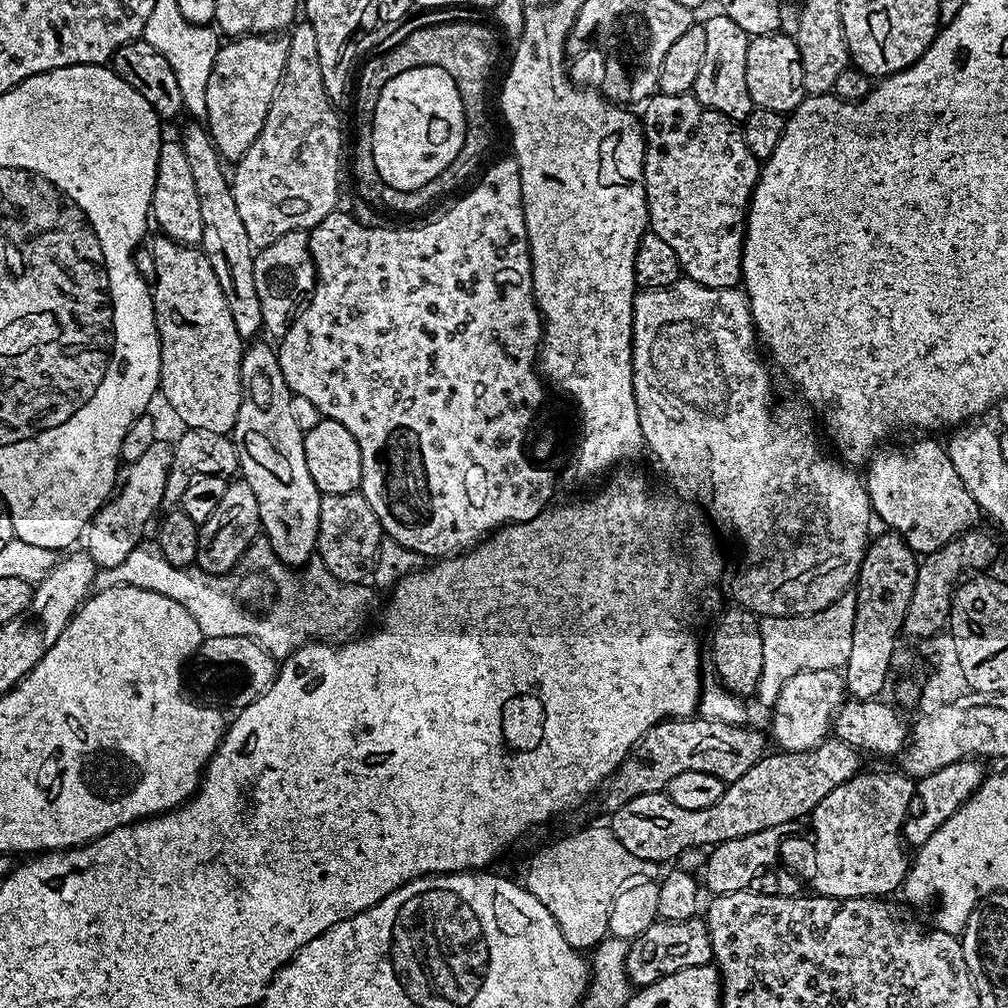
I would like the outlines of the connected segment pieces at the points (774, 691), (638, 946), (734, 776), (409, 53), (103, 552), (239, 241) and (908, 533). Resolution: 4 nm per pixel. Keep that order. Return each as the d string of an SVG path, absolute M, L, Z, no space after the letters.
M845 594L839 596L830 606L826 606L826 610L815 612L809 616L765 616L760 620L760 629L762 630L762 672L758 678L756 686L755 703L758 702L764 707L764 710L770 710L774 706L774 702L778 698L778 694L782 690L782 686L786 686L786 682L790 682L790 678L794 678L794 674L802 674L806 670L840 670L847 664L850 658L850 642L854 634L854 606L856 605L855 595Z
M693 918L674 922L673 920L657 919L637 939L628 945L626 954L626 975L633 986L653 984L670 974L678 974L678 970L686 970L690 966L702 966L712 960L712 947L708 925L703 919Z
M673 718L655 724L604 781L599 793L601 806L614 813L642 794L664 792L670 778L686 770L702 770L702 774L714 774L725 785L732 784L766 755L763 734L748 727L703 718Z
M456 20L453 24L428 24L425 28L416 28L409 36L404 36L393 48L380 52L363 61L354 81L354 120L370 120L374 122L374 110L378 102L378 94L382 94L382 86L390 82L390 78L398 78L406 70L414 70L418 66L438 66L454 78L458 90L464 98L464 145L458 150L458 158L438 174L426 186L413 192L395 192L393 188L381 187L378 192L379 203L388 208L401 208L402 211L416 212L427 204L443 198L452 192L476 167L481 167L480 159L488 152L492 144L492 120L488 117L488 83L492 80L492 71L496 68L496 40L488 28L480 24L467 24L464 20Z
M157 438L138 461L127 465L126 478L122 480L117 492L95 513L84 535L85 551L97 569L113 569L126 560L131 550L136 548L144 534L146 524L163 507L166 480L173 464L173 443L164 438Z
M188 122L182 135L186 158L190 161L190 170L194 177L194 187L198 189L198 207L202 209L202 238L199 247L210 258L214 274L218 274L218 286L226 294L226 306L230 306L230 318L234 318L234 330L238 330L241 341L248 342L261 335L262 306L258 302L258 290L254 286L254 258L256 252L246 235L246 225L238 214L238 205L234 203L232 181L229 173L224 173L225 161L219 149L208 135L203 123Z
M924 438L908 444L904 449L892 448L889 452L880 450L867 461L869 476L866 476L868 497L877 521L884 523L885 529L891 530L907 542L908 547L917 554L927 554L946 546L956 536L981 523L982 513L978 502L970 498L970 490L962 486L962 478L950 462L947 447L936 438Z

